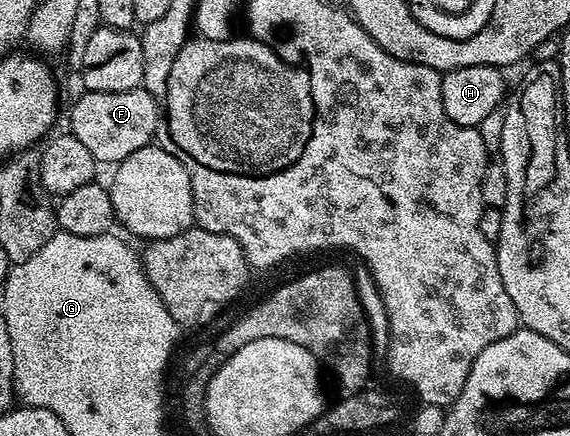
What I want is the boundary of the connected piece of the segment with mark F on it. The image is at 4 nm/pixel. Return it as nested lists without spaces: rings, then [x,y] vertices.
[[[148,89],[131,92],[95,92],[82,93],[82,98],[73,106],[69,114],[68,129],[95,156],[98,163],[116,164],[123,161],[131,152],[150,145],[154,141],[159,111],[157,99]]]

